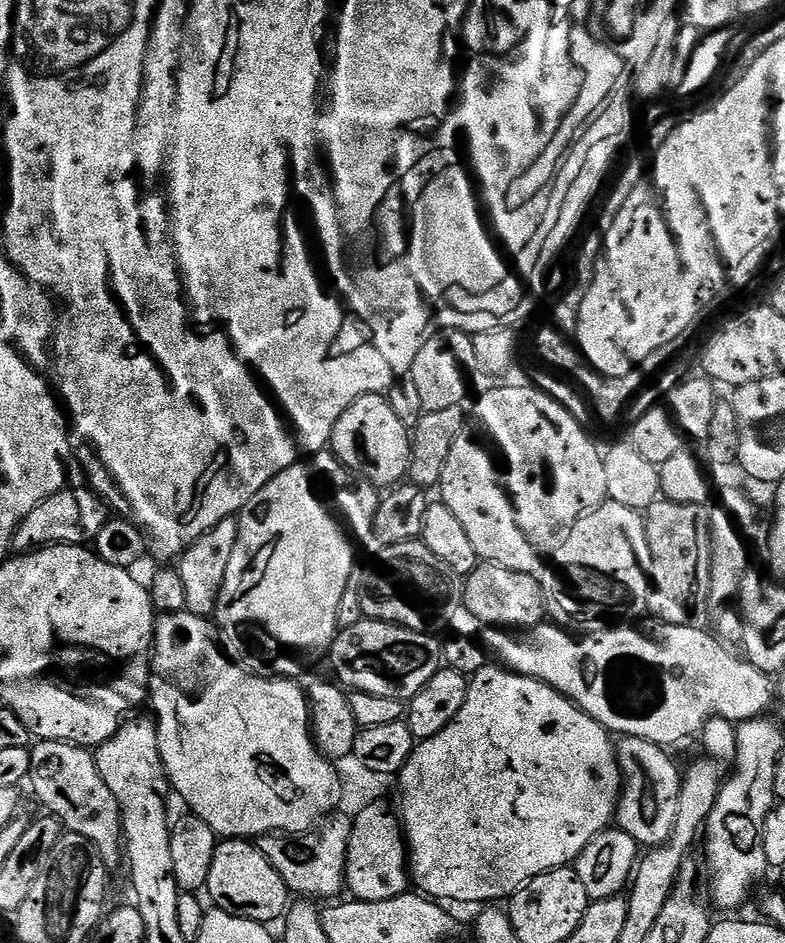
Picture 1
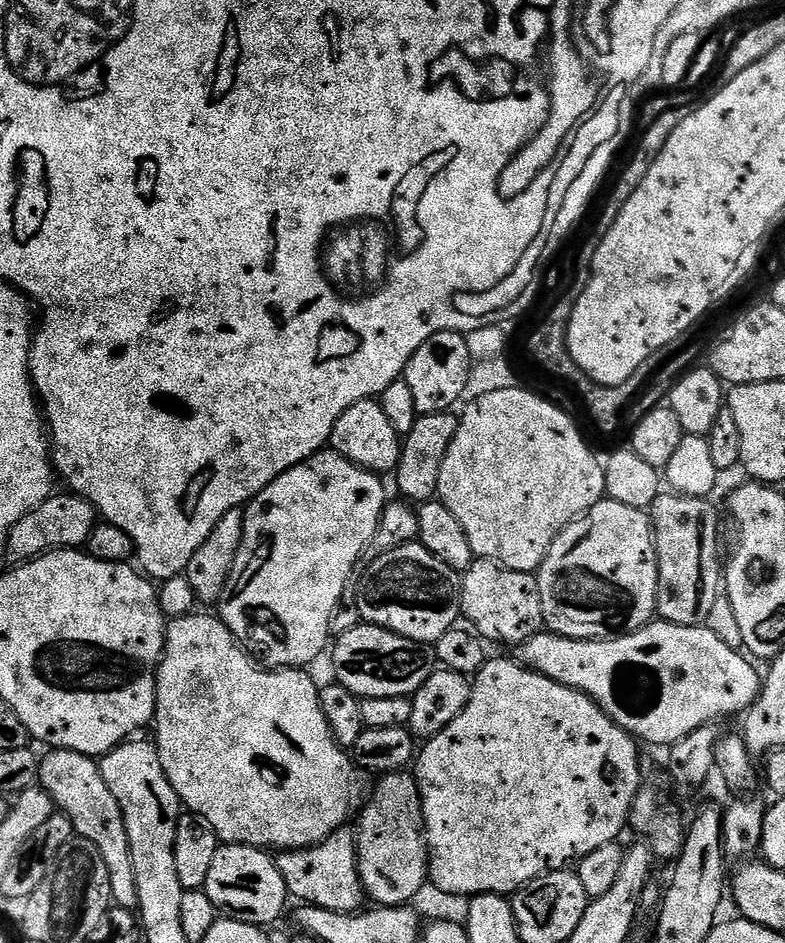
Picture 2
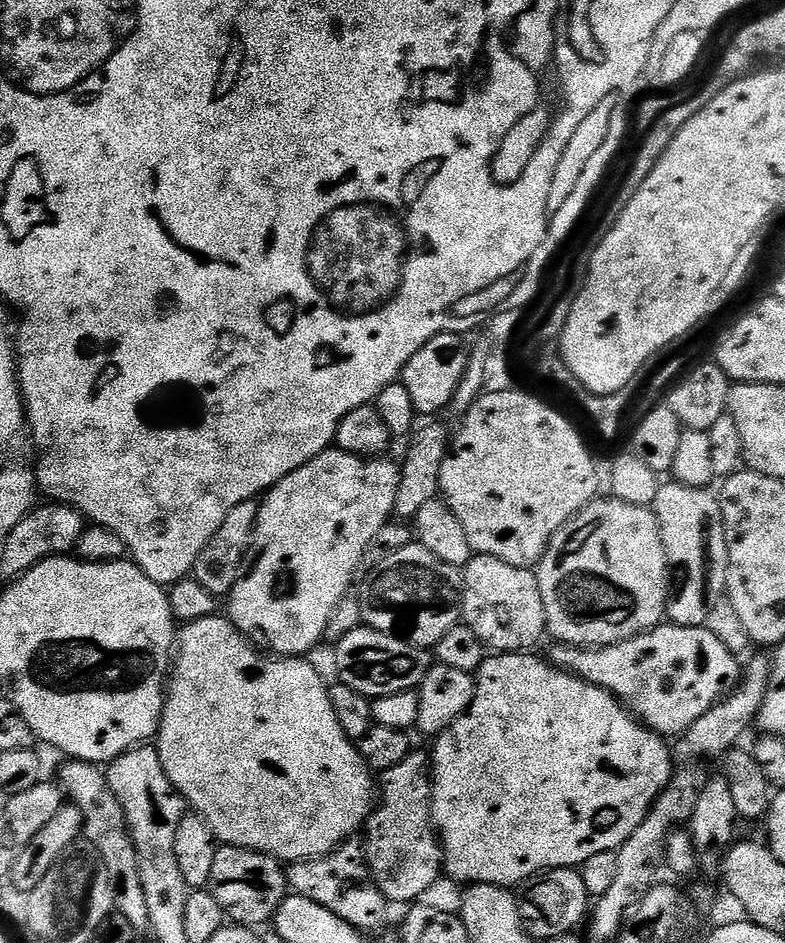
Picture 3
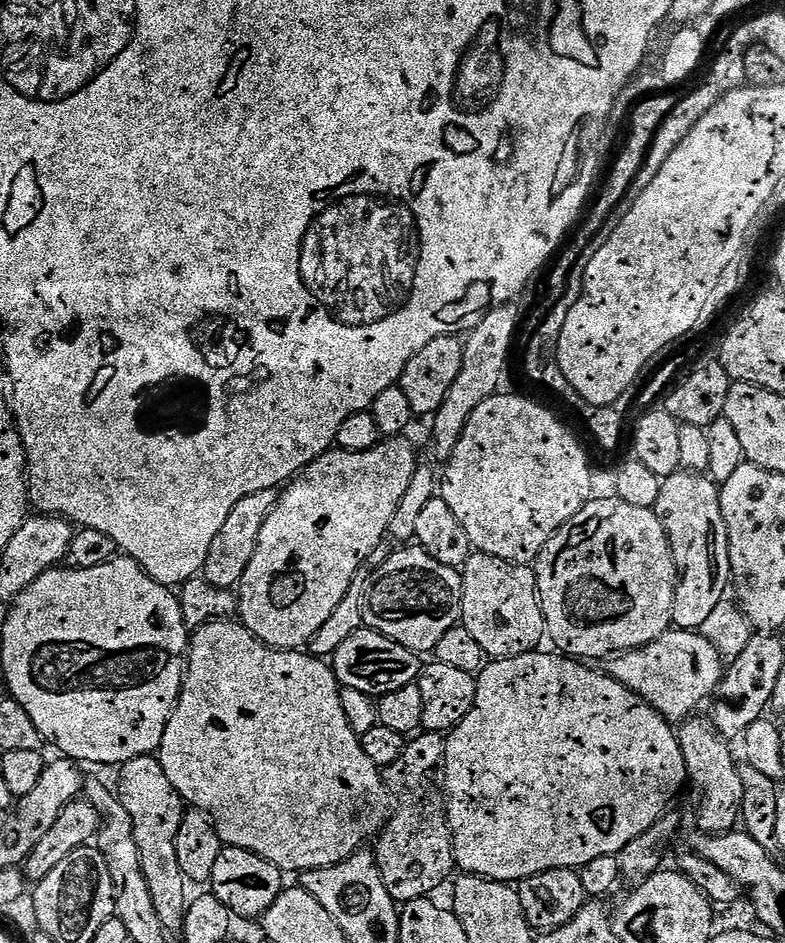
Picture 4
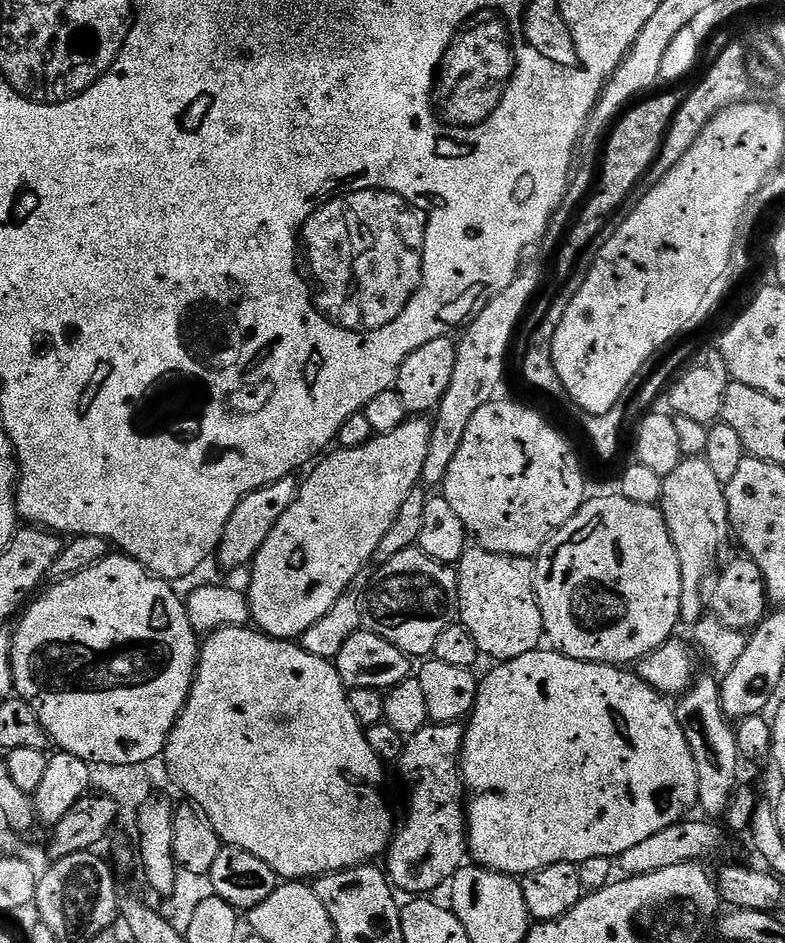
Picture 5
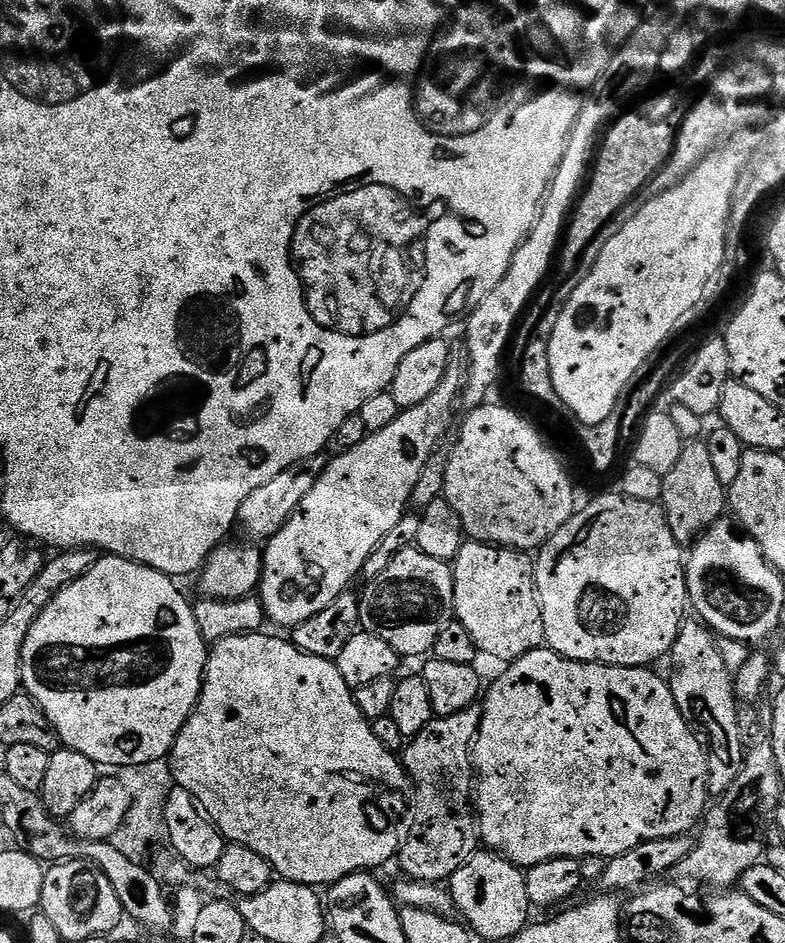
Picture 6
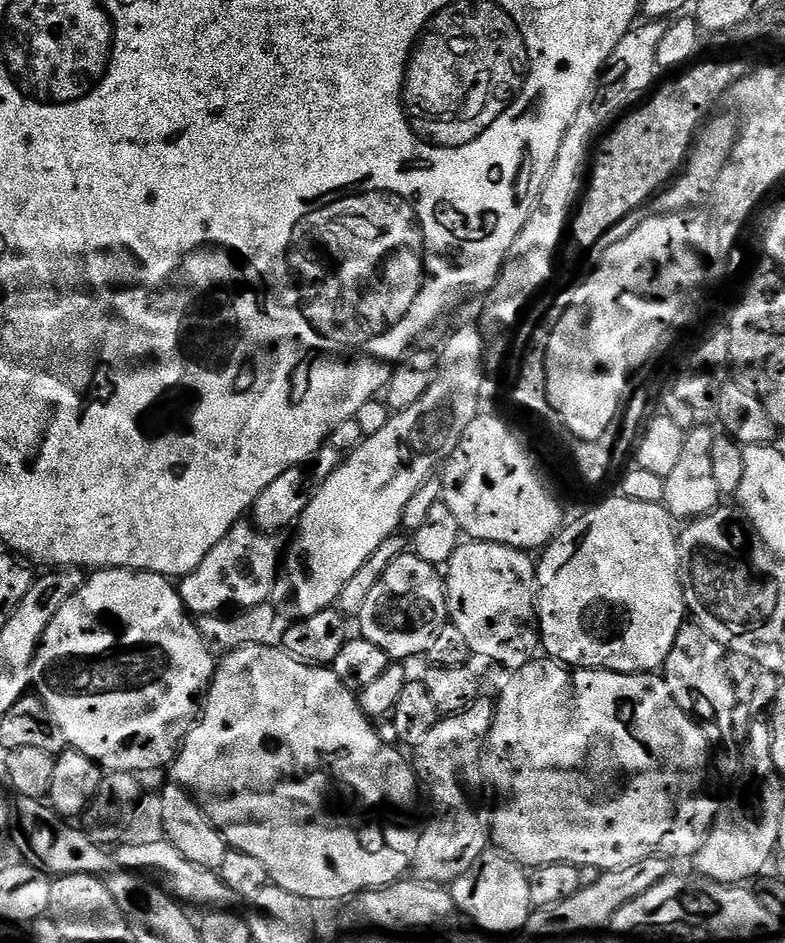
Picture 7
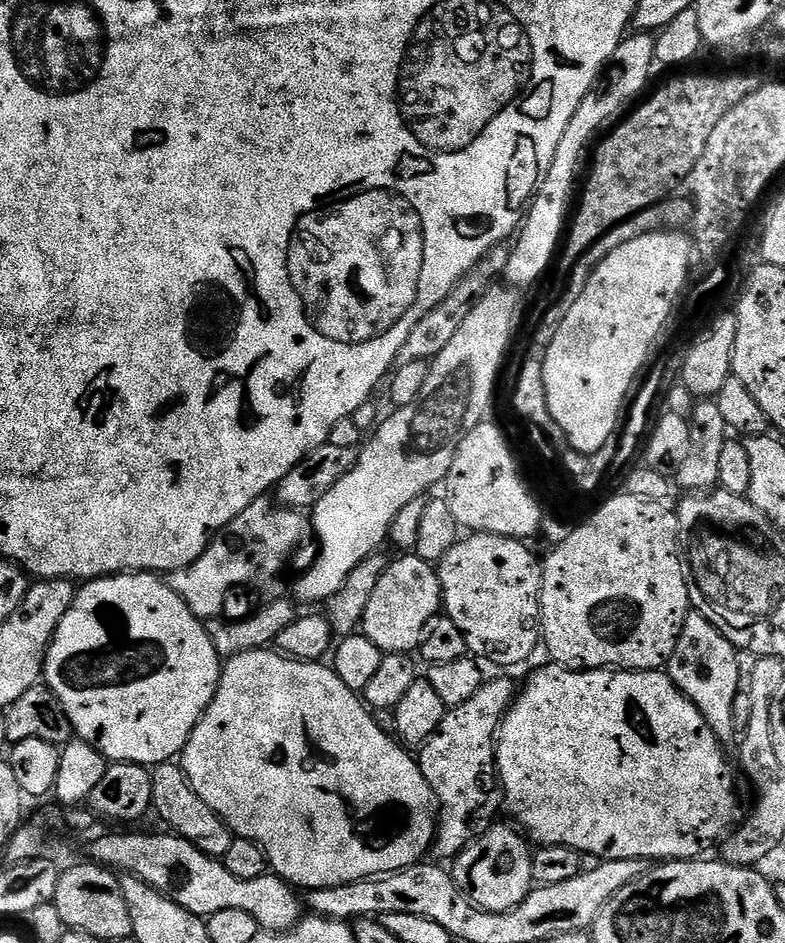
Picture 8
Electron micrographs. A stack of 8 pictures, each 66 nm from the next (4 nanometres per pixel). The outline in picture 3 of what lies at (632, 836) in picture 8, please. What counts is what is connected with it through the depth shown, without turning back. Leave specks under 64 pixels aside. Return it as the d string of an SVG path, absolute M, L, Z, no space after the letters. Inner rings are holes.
M505 652L489 655L476 676L476 693L468 712L459 716L442 735L435 737L433 744L436 745L430 748L432 822L436 826L440 845L444 847L443 875L457 880L460 886L493 884L515 889L540 872L549 872L552 868L579 869L587 860L594 858L594 854L616 852L624 845L626 838L630 838L630 834L642 826L652 804L660 797L674 771L673 749L659 732L641 724L605 688L594 686L581 676L573 676L571 672L553 666L547 659L539 660L532 655L536 654Z

